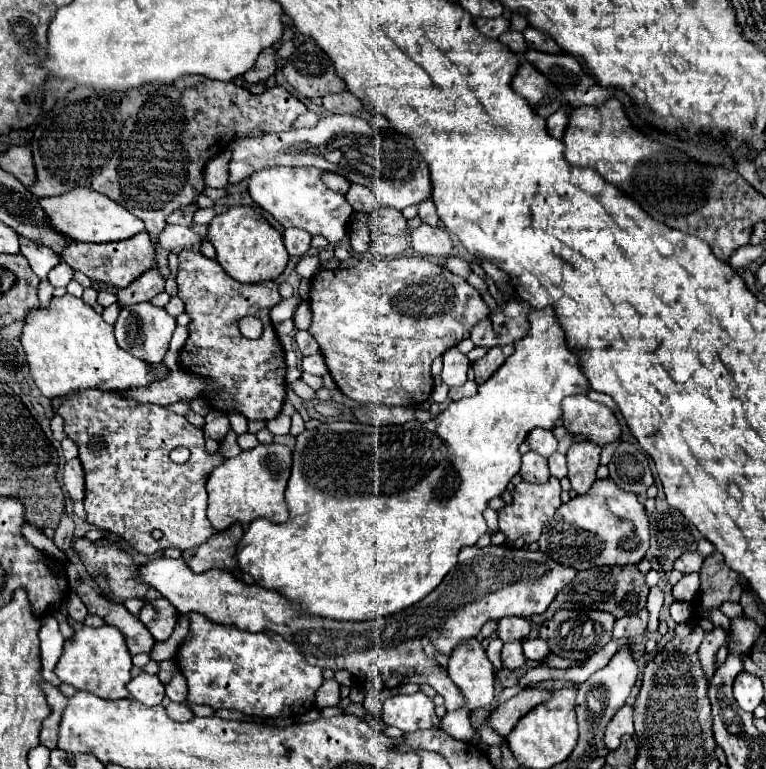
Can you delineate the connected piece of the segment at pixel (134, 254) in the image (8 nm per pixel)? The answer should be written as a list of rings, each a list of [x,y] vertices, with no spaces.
[[[142,232],[142,236],[132,236],[130,240],[124,240],[124,242],[108,242],[108,244],[76,242],[76,244],[70,244],[70,248],[66,248],[64,252],[64,262],[68,266],[84,272],[92,280],[114,284],[116,288],[126,288],[128,284],[132,284],[146,268],[150,268],[152,260],[154,260],[154,252],[146,232]]]

